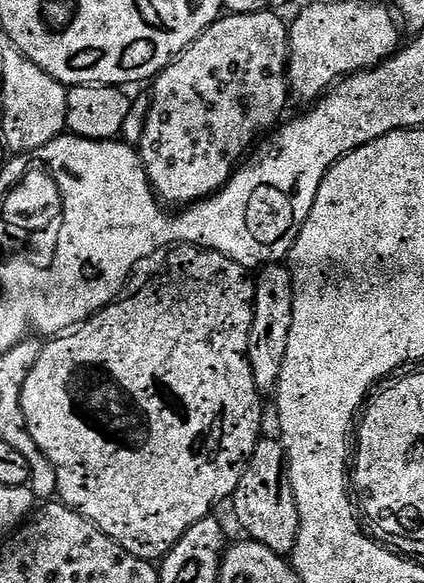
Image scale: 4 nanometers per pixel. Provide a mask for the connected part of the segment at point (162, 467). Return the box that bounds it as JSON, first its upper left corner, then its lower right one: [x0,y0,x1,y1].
[22,247,263,563]

